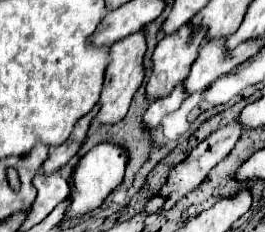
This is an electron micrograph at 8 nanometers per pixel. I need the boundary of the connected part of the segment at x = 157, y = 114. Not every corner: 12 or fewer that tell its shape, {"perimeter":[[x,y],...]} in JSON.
{"perimeter":[[178,85],[168,97],[154,101],[144,113],[146,131],[160,127],[176,111],[186,93]]}

